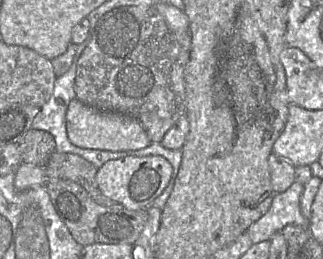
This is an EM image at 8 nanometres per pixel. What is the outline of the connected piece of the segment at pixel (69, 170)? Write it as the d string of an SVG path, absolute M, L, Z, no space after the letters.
M55 151L44 166L47 178L60 178L80 184L99 205L121 206L106 197L96 182L97 169L91 162L74 153Z

